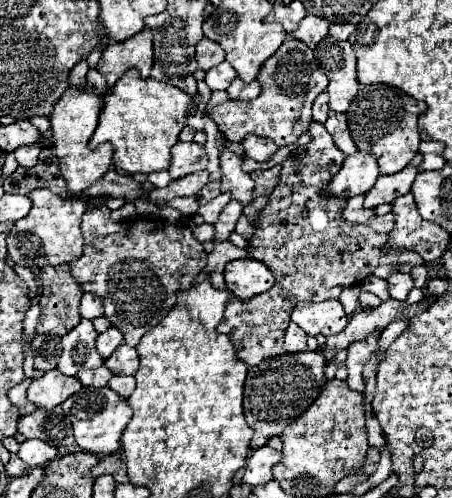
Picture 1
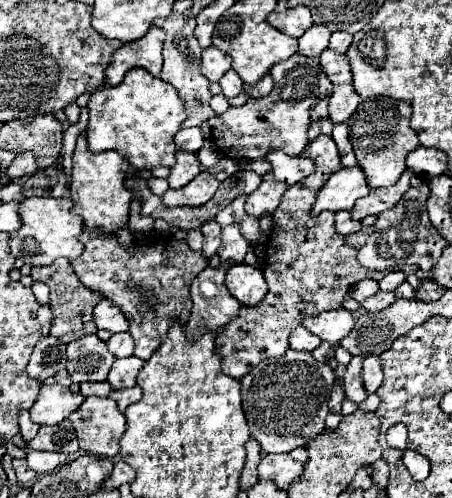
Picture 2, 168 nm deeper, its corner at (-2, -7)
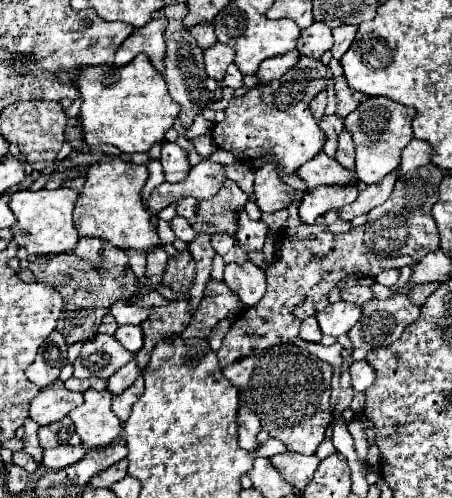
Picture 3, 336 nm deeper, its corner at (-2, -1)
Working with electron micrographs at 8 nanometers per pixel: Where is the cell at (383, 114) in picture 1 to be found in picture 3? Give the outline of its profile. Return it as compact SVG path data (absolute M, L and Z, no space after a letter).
M368 97L344 119L344 129L352 135L356 145L356 177L360 183L372 185L400 165L400 153L414 137L410 127L414 115L414 107L404 107L386 97Z

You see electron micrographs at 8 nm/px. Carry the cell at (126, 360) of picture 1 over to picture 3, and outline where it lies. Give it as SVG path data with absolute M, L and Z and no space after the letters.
M132 359L130 363L126 363L124 367L120 367L110 379L108 379L108 391L112 395L120 395L122 391L126 391L136 379L138 379L140 371L138 371L138 365L136 361Z

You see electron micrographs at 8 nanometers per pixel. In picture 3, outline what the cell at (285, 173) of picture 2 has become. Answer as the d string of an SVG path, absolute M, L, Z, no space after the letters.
M318 153L312 161L302 165L296 175L300 179L304 179L310 189L318 187L318 185L340 185L340 187L358 185L354 171L344 169L338 161L334 161L326 153Z

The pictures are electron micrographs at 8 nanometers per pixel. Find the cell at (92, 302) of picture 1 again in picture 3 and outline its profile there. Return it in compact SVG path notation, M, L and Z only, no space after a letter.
M116 301L110 309L108 309L110 315L114 315L114 319L118 321L118 325L140 325L148 319L148 315L152 313L150 309L142 309L142 307L136 307L136 305L128 305L128 303L122 303L122 301Z

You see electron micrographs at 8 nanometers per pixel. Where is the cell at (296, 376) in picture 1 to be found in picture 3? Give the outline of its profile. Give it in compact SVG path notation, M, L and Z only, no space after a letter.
M276 345L272 349L266 349L264 353L256 353L252 357L244 357L228 367L222 369L224 377L236 385L246 399L248 407L260 417L262 429L270 433L270 437L280 439L288 445L288 451L296 451L302 455L314 455L318 445L324 439L326 427L330 425L330 379L332 379L332 365L320 361L318 357L310 355L308 351L300 349L298 345Z

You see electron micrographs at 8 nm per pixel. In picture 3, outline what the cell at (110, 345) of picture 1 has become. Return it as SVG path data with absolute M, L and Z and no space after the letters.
M118 327L116 335L114 335L122 347L126 347L130 353L138 353L144 345L144 333L142 333L142 327Z

